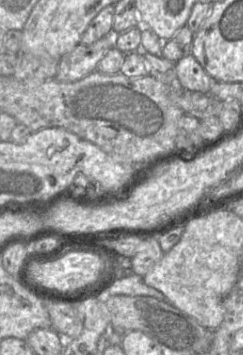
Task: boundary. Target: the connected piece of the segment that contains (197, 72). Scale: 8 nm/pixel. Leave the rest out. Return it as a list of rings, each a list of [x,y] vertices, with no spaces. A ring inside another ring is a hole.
[[[192,55],[175,62],[175,70],[177,85],[189,91],[209,93],[213,85],[218,83]]]

